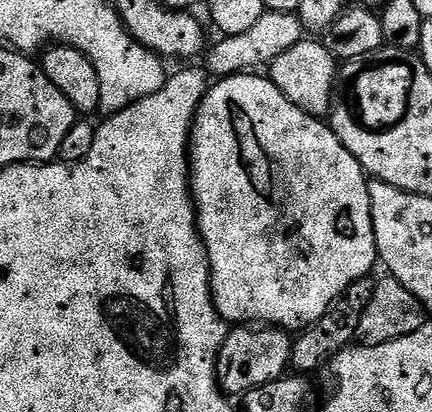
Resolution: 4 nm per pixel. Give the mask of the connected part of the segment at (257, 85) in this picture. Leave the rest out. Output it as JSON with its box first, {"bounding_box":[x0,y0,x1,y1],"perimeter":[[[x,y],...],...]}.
{"bounding_box":[189,73,378,333],"perimeter":[[[240,73],[218,78],[208,88],[197,107],[189,132],[189,190],[192,192],[193,208],[197,211],[197,232],[205,242],[209,258],[209,284],[213,290],[213,304],[221,318],[230,325],[268,325],[284,327],[290,333],[300,332],[315,321],[319,321],[329,311],[330,305],[340,297],[355,281],[366,278],[373,266],[378,266],[375,229],[371,221],[370,180],[359,161],[341,144],[337,134],[328,122],[316,115],[308,115],[299,109],[283,93],[279,93],[270,79],[264,74]]]}

